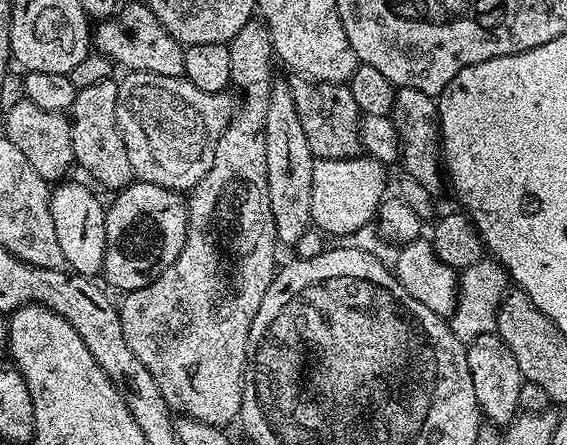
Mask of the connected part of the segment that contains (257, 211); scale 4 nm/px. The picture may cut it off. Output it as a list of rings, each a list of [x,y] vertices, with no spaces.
[[[254,18],[235,34],[235,38],[228,43],[231,54],[231,84],[235,89],[241,91],[241,100],[236,105],[233,116],[229,119],[229,125],[223,130],[219,138],[219,146],[215,146],[215,162],[211,162],[211,170],[203,174],[203,178],[196,184],[187,196],[189,205],[189,221],[187,222],[187,238],[183,242],[183,250],[179,250],[179,258],[159,274],[147,286],[143,286],[134,292],[124,293],[119,300],[119,311],[121,314],[121,325],[123,326],[123,338],[127,338],[127,346],[131,346],[131,354],[151,370],[151,378],[155,378],[155,386],[163,394],[167,406],[174,413],[181,416],[190,416],[204,424],[216,424],[218,426],[229,426],[229,423],[236,421],[241,414],[241,399],[245,389],[245,359],[247,358],[247,338],[251,330],[251,322],[255,314],[259,314],[259,302],[263,302],[263,294],[267,294],[269,283],[275,275],[275,263],[273,259],[277,256],[279,245],[277,243],[277,231],[271,214],[271,198],[267,190],[267,150],[265,149],[265,123],[267,122],[267,102],[271,98],[271,90],[275,73],[275,53],[273,51],[273,39],[269,33],[269,25],[260,18]]]

